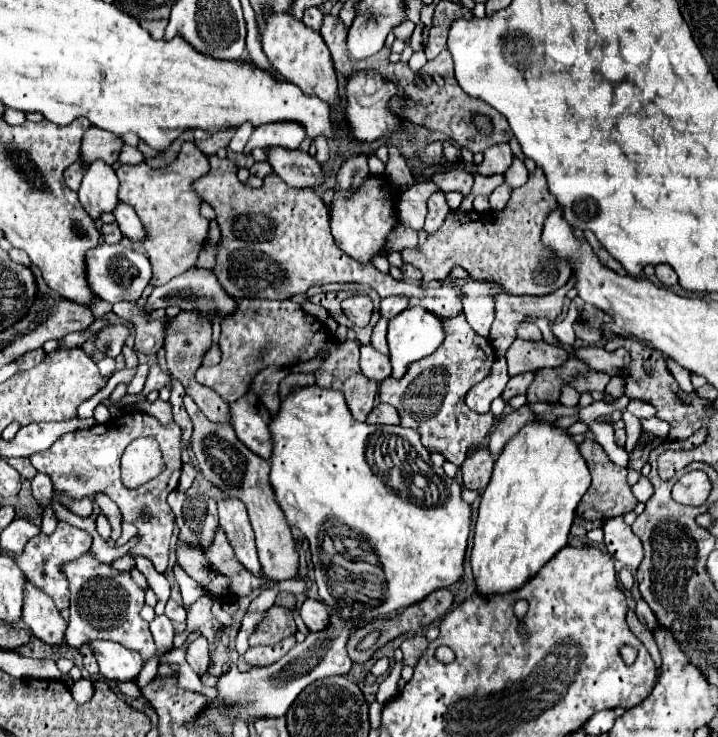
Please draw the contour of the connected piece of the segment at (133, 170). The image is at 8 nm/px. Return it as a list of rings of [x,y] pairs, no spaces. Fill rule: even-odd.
[[[186,142],[178,158],[166,168],[150,168],[146,162],[140,162],[134,166],[120,166],[116,170],[120,178],[118,200],[134,206],[134,212],[146,226],[148,236],[142,246],[148,252],[154,270],[152,284],[156,286],[162,286],[174,276],[190,270],[208,238],[208,220],[200,214],[202,198],[192,188],[194,180],[206,176],[208,170],[208,158],[202,156],[192,142]]]

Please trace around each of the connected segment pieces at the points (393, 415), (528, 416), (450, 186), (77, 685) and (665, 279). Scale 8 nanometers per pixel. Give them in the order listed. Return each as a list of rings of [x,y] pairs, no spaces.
[[[378,404],[370,412],[366,422],[368,424],[400,424],[400,416],[398,416],[396,408],[392,408],[390,404]]]
[[[522,406],[522,408],[518,408],[518,410],[514,410],[514,412],[510,412],[510,414],[506,414],[506,416],[502,416],[502,418],[496,420],[496,426],[494,426],[492,434],[490,434],[490,444],[488,444],[488,448],[490,448],[490,452],[492,452],[494,458],[498,458],[502,446],[504,446],[528,420],[532,420],[532,416],[534,416],[534,412],[528,410],[526,406]]]
[[[452,168],[452,170],[444,170],[444,172],[436,172],[432,174],[430,178],[438,188],[442,188],[444,192],[460,192],[464,194],[464,198],[470,194],[472,190],[472,184],[474,184],[474,178],[470,172],[462,170],[462,168]]]
[[[80,678],[80,680],[76,680],[74,684],[72,684],[72,688],[70,688],[70,692],[72,692],[72,698],[78,702],[78,704],[86,704],[90,698],[92,698],[92,694],[94,694],[94,682],[90,680],[90,678]]]
[[[660,264],[660,266],[656,266],[656,276],[658,276],[658,280],[664,284],[664,286],[674,286],[674,284],[678,284],[678,278],[676,278],[676,274],[672,272],[672,268],[668,268],[666,264]]]

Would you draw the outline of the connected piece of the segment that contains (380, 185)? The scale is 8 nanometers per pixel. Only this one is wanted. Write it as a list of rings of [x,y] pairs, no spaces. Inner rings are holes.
[[[368,176],[364,184],[352,194],[352,198],[342,198],[338,190],[334,190],[330,228],[336,244],[356,260],[370,262],[370,256],[380,252],[388,240],[388,234],[398,226],[396,218],[396,194],[394,186],[386,184],[388,180],[382,176]]]

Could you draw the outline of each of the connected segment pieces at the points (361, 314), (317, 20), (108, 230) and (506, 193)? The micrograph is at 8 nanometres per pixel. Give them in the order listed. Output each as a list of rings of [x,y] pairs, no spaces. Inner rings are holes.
[[[358,294],[358,296],[346,298],[342,302],[342,310],[356,326],[368,326],[374,306],[372,306],[372,300],[366,294]]]
[[[306,8],[304,16],[302,16],[302,22],[304,22],[306,26],[310,26],[312,30],[320,30],[322,18],[324,18],[324,14],[320,12],[320,8]]]
[[[104,224],[102,226],[102,236],[104,236],[104,242],[106,244],[118,244],[122,240],[122,232],[118,228],[118,224]]]
[[[498,186],[492,194],[490,194],[490,206],[494,210],[500,210],[506,206],[506,202],[510,200],[510,194],[512,194],[512,188],[510,186]]]

